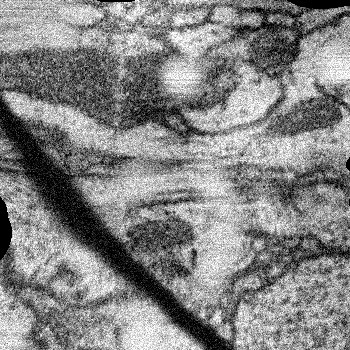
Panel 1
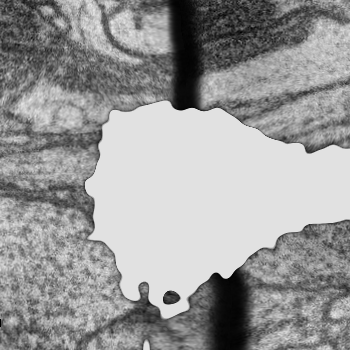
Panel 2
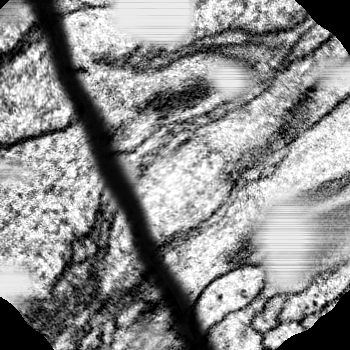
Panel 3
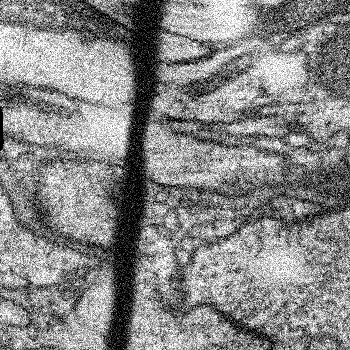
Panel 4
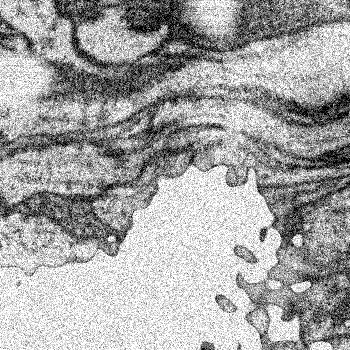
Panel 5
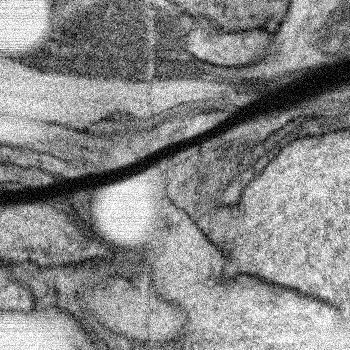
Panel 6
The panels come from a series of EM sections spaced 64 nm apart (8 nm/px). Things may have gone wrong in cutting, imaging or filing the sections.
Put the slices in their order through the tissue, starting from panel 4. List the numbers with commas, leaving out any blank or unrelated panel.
4, 3, 6, 2, 5, 1

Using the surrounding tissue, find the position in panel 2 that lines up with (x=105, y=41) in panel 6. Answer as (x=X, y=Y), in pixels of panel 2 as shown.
(x=224, y=26)

